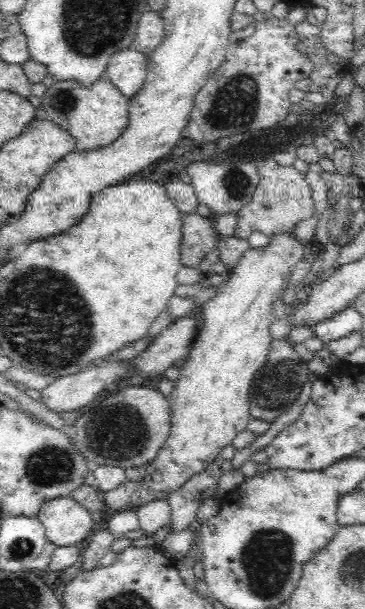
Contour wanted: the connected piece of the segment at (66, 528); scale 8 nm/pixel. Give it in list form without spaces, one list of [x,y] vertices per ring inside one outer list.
[[[72,496],[55,497],[45,501],[37,516],[46,528],[46,537],[57,546],[74,545],[92,534],[91,514]]]

